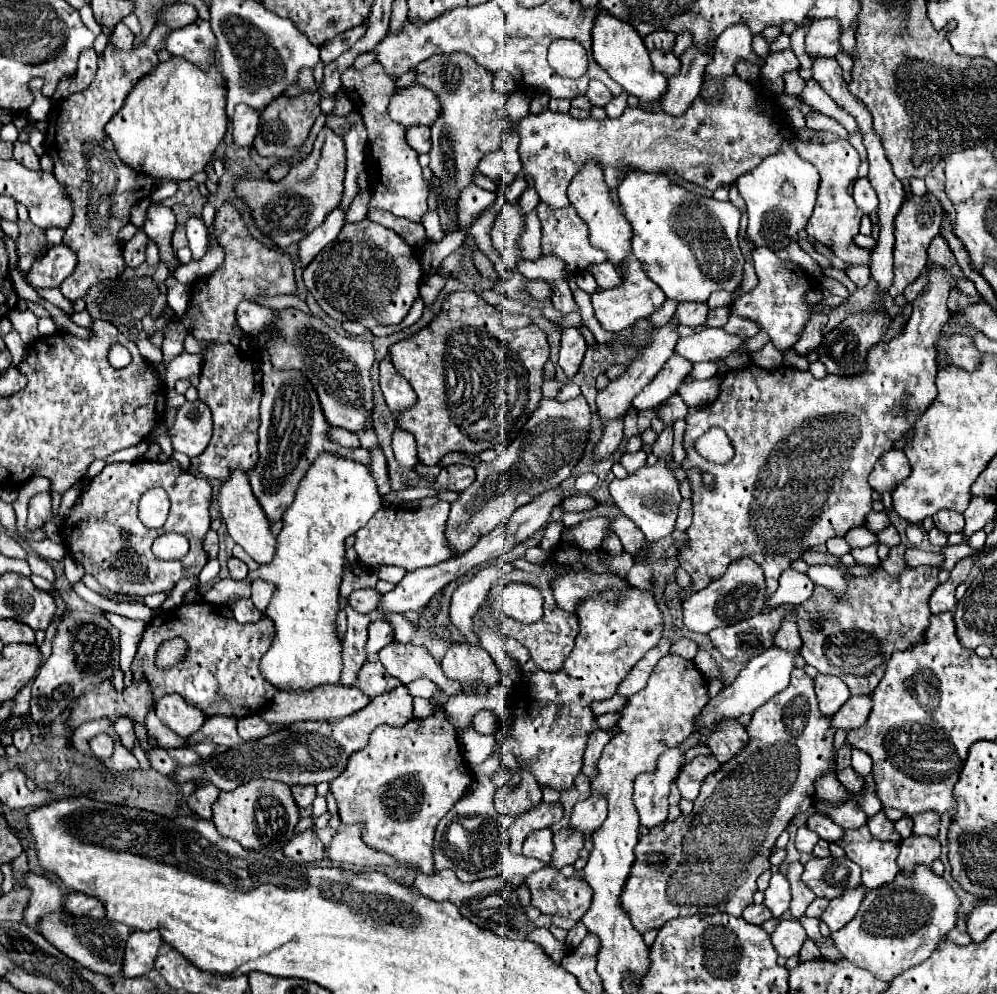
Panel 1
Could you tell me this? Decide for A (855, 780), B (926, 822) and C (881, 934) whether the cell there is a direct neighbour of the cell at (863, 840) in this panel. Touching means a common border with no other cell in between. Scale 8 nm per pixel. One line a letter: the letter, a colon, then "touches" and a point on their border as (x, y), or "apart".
A: apart
B: apart
C: touches (885, 884)

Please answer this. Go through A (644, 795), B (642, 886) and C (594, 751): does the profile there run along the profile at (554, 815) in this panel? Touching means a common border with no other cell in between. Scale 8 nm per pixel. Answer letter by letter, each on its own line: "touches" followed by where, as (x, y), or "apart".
A: apart
B: apart
C: apart

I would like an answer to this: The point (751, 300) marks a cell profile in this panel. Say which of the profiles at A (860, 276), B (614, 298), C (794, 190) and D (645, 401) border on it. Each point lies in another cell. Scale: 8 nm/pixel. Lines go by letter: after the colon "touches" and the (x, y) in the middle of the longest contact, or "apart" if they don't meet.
A: apart
B: apart
C: touches (767, 247)
D: apart

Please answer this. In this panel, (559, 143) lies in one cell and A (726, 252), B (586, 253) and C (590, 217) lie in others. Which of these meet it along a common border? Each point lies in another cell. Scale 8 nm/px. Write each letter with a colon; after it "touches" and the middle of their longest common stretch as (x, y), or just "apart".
A: touches (638, 169)
B: touches (552, 207)
C: touches (579, 170)

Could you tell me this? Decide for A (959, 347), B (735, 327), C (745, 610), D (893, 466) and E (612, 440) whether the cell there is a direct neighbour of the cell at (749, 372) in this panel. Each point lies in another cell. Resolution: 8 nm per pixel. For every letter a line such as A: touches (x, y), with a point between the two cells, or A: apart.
A: touches (937, 340)
B: apart
C: touches (727, 568)
D: touches (873, 468)
E: apart

